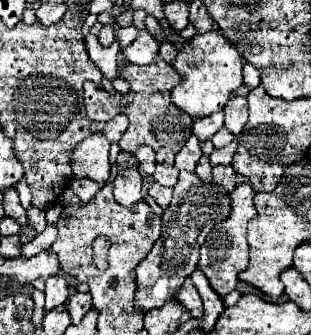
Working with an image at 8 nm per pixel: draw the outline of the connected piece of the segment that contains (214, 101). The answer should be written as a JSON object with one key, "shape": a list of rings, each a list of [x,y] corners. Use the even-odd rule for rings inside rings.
{"shape":[[[205,32],[193,36],[171,62],[181,80],[171,90],[171,102],[191,118],[207,118],[213,112],[223,110],[233,90],[243,84],[243,58],[235,46],[219,32]]]}

